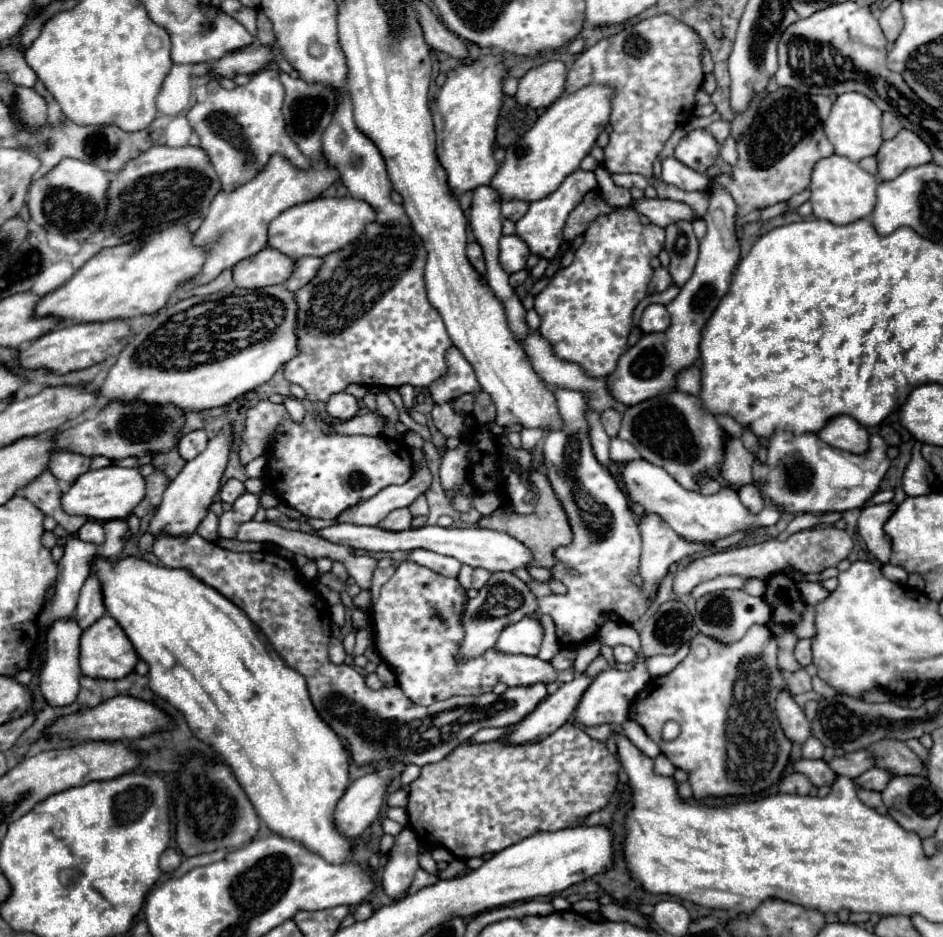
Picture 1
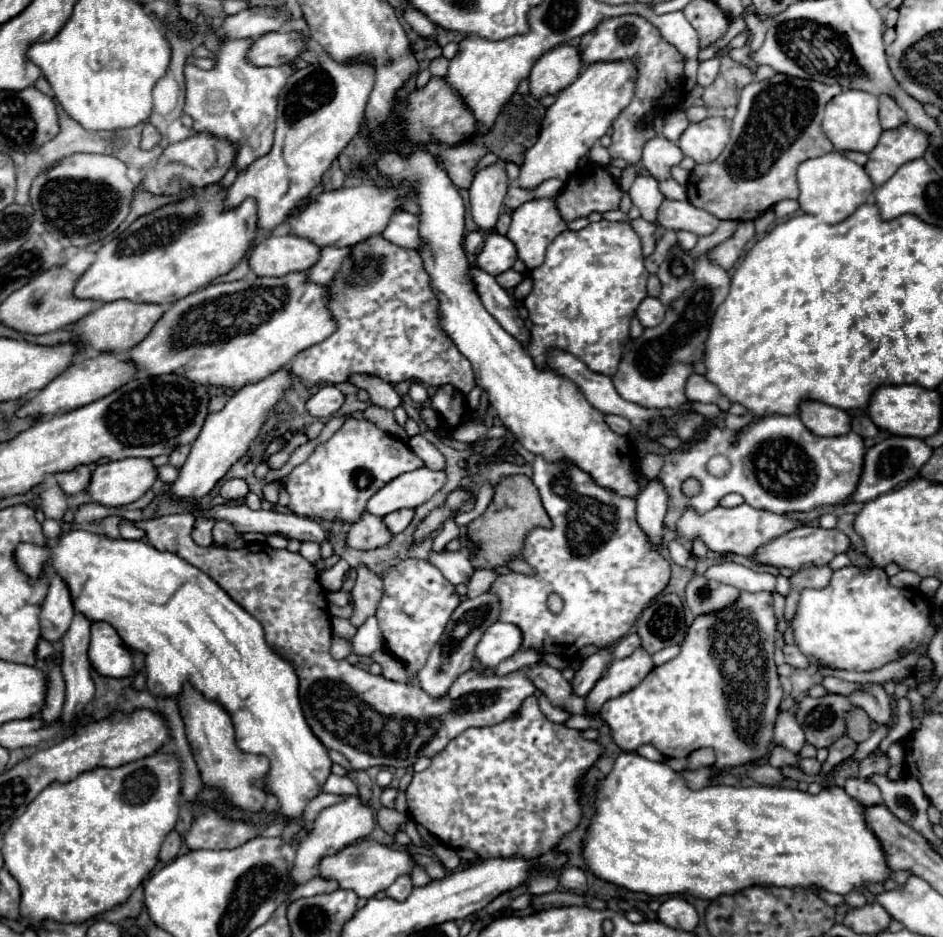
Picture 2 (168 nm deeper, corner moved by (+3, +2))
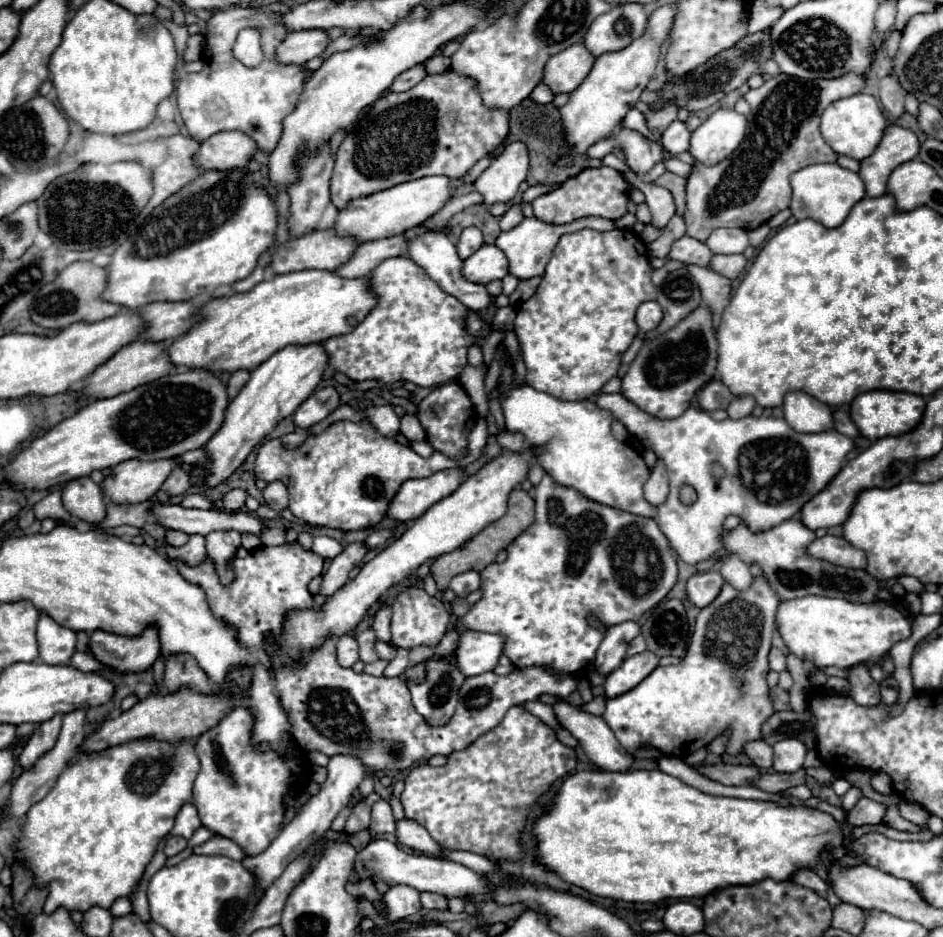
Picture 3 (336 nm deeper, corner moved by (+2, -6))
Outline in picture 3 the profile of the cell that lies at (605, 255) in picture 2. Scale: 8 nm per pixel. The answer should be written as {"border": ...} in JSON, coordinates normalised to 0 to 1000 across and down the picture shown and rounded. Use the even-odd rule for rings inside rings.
{"border":[[[615,244],[594,253],[571,304],[571,315],[575,311],[575,319],[568,319],[566,315],[556,321],[545,343],[545,353],[549,358],[560,396],[558,409],[562,413],[587,424],[613,428],[626,426],[655,398],[657,381],[677,355],[677,347],[672,343],[674,330],[683,321],[696,319],[696,306],[689,300],[691,285],[685,272],[685,261],[668,244],[649,244],[641,249]]]}

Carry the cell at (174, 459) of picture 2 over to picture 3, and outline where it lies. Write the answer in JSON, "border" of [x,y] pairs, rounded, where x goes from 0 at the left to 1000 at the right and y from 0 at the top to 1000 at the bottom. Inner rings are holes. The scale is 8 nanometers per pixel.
{"border":[[[185,498],[185,503],[180,505],[180,509],[174,515],[174,524],[178,524],[180,528],[191,528],[201,520],[201,505],[195,498]]]}

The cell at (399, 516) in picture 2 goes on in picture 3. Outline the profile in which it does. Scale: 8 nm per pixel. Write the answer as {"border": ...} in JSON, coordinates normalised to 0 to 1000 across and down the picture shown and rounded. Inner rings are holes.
{"border":[[[397,565],[394,569],[392,569],[392,573],[388,575],[388,582],[390,582],[390,586],[399,586],[399,584],[405,584],[414,573],[418,571],[418,565]]]}

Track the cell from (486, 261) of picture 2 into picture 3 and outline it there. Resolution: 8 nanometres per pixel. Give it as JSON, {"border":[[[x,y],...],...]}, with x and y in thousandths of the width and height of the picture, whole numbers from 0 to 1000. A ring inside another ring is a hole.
{"border":[[[511,261],[501,274],[492,279],[490,293],[496,300],[517,304],[520,300],[534,298],[539,291],[539,276],[526,261]]]}

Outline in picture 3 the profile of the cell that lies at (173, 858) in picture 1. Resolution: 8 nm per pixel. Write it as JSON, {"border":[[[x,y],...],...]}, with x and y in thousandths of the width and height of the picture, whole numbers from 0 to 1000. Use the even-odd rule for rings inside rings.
{"border":[[[180,891],[178,895],[176,895],[176,902],[174,902],[174,910],[176,910],[176,915],[185,915],[185,912],[189,912],[195,904],[197,904],[197,895],[195,893],[187,893],[187,891]]]}

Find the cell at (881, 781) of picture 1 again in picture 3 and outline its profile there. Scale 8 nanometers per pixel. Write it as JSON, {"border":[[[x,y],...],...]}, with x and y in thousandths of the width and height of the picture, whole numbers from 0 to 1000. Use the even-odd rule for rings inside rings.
{"border":[[[914,851],[899,868],[899,876],[903,883],[929,880],[929,878],[935,878],[935,872],[937,872],[937,861],[920,851]]]}

